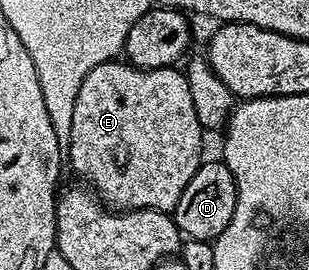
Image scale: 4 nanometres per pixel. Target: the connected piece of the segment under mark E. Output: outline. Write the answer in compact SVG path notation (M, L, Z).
M129 62L114 67L109 63L93 68L76 94L76 106L70 111L69 167L71 164L111 209L151 208L173 213L184 186L204 163L204 129L192 106L185 71L174 66L136 68Z

